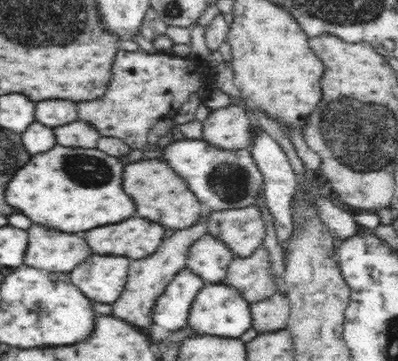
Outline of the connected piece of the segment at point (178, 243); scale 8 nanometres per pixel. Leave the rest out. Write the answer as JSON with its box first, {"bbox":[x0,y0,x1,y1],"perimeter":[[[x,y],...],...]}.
{"bbox":[110,211,208,332],"perimeter":[[[205,211],[195,225],[190,228],[177,229],[174,231],[173,236],[165,238],[162,248],[143,259],[132,260],[128,268],[127,280],[122,295],[110,304],[112,306],[110,316],[118,317],[119,320],[126,321],[127,324],[134,325],[135,328],[144,332],[152,332],[154,325],[150,320],[150,314],[156,308],[156,301],[159,300],[168,283],[175,278],[175,274],[187,266],[187,254],[195,240],[207,234],[207,216],[208,211]]]}

